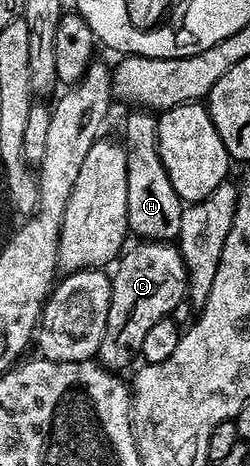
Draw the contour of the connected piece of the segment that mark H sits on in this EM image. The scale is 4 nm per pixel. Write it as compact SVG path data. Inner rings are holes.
M142 108L130 111L131 115L123 122L121 141L127 159L125 160L125 185L127 192L127 229L136 239L149 242L171 242L178 239L181 228L184 202L179 199L173 188L173 180L169 180L169 172L165 172L165 164L161 160L159 141L157 140L158 117Z

